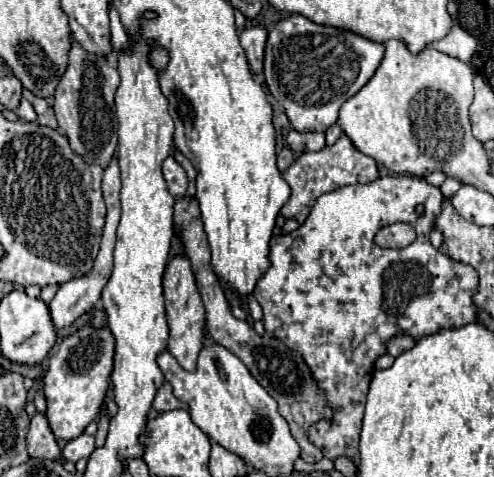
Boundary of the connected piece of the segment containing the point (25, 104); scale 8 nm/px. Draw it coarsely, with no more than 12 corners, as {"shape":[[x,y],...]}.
{"shape":[[28,100],[20,102],[16,114],[20,120],[34,122],[36,112]]}

